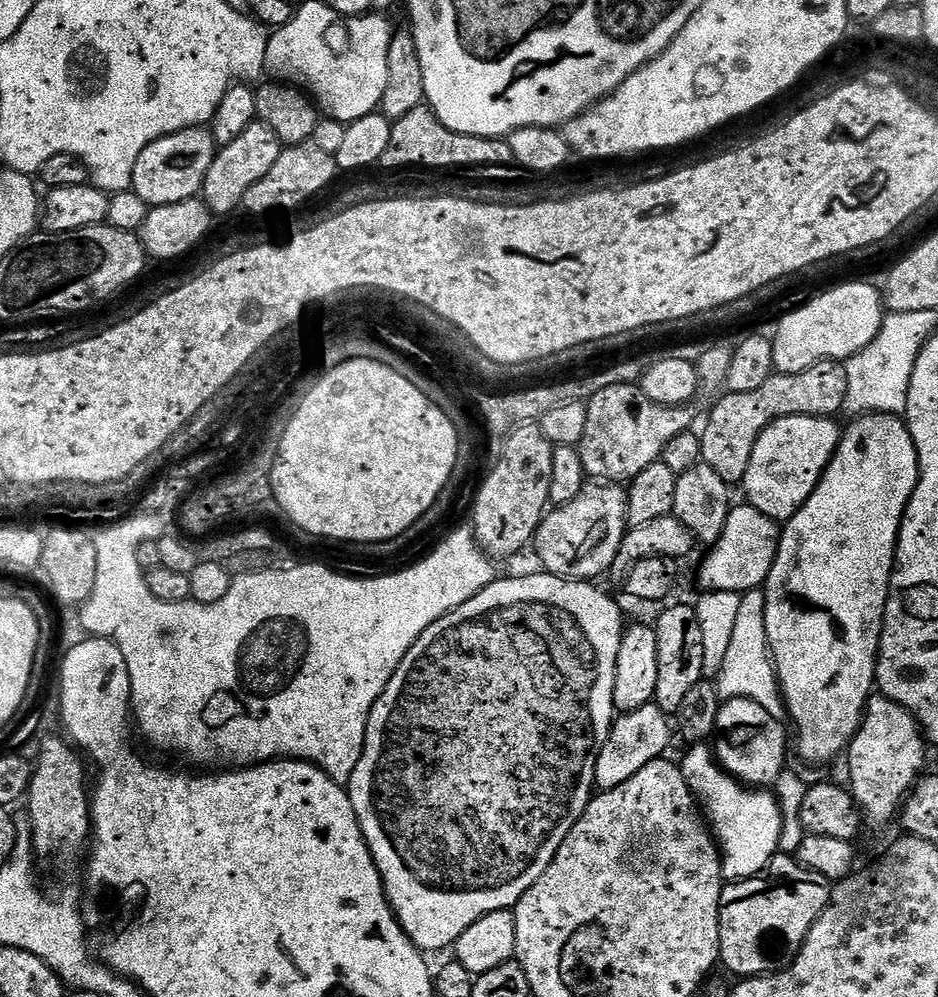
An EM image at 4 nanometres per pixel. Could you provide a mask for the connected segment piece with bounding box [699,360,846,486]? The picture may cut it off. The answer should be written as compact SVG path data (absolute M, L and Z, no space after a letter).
M819 360L798 374L774 374L762 386L758 386L758 390L749 390L746 394L728 392L720 398L704 424L704 432L699 433L702 446L700 458L703 464L710 466L710 470L718 473L718 478L730 486L736 486L743 481L754 442L762 430L766 430L766 426L787 416L836 418L844 412L846 370L841 361Z

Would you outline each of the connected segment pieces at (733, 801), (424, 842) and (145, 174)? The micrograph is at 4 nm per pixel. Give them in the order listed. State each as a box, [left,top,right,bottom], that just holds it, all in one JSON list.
[[678,743,781,882],[346,575,626,954],[131,127,218,206]]

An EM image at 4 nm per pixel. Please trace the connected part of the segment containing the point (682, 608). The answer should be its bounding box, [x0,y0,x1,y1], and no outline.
[654,604,704,714]

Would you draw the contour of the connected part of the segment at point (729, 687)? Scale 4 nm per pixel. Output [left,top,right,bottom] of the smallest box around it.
[714,590,786,721]

